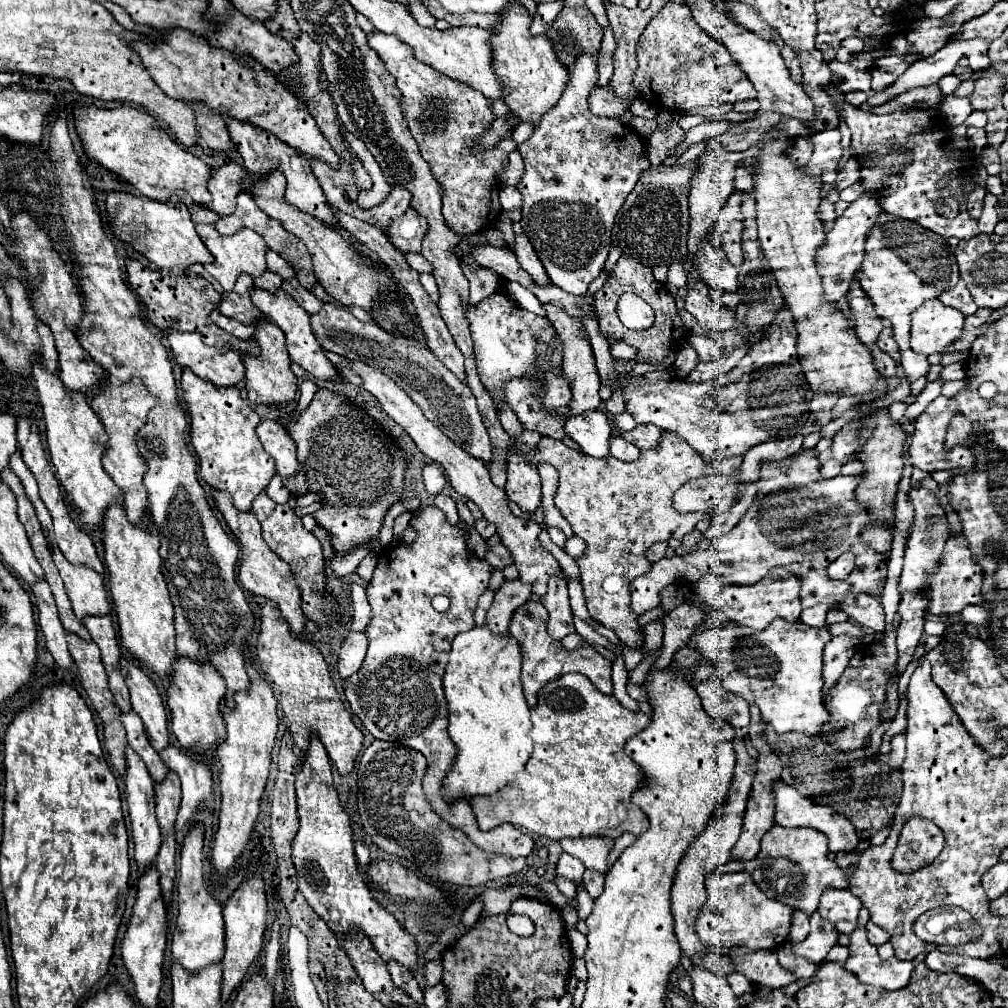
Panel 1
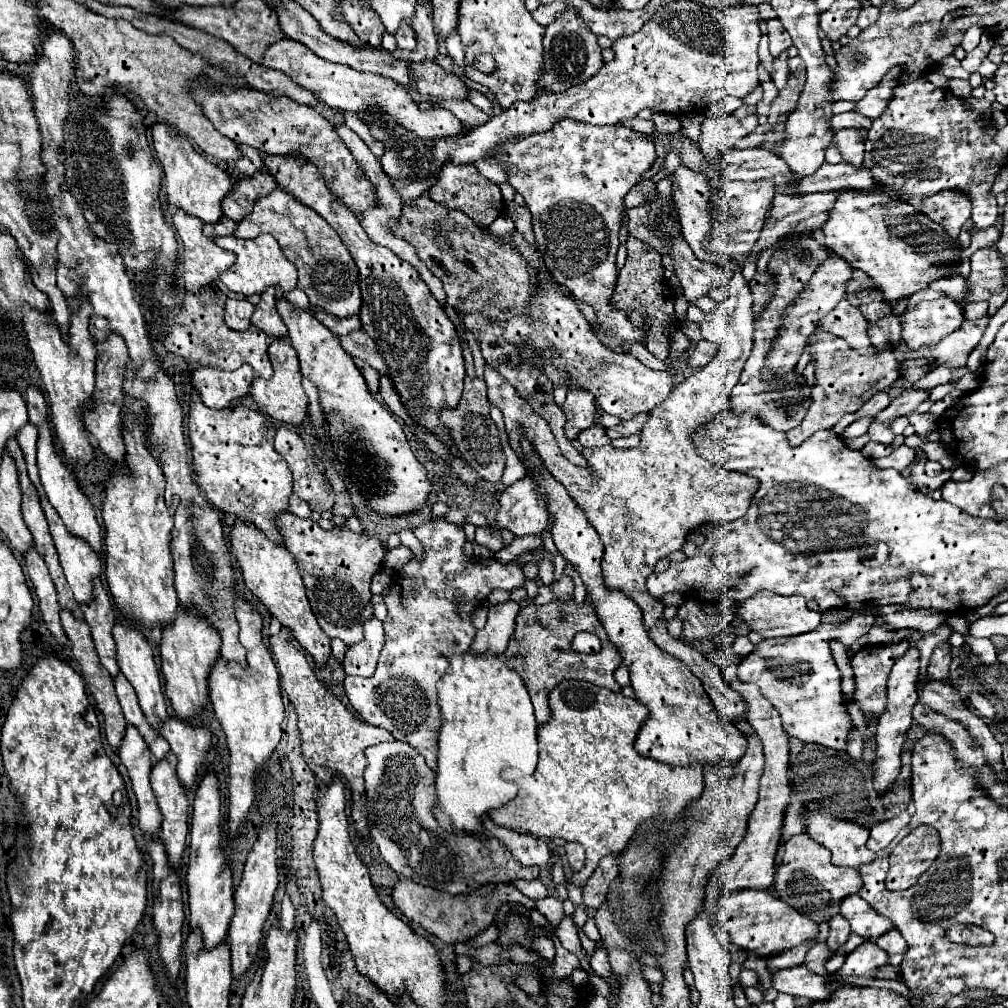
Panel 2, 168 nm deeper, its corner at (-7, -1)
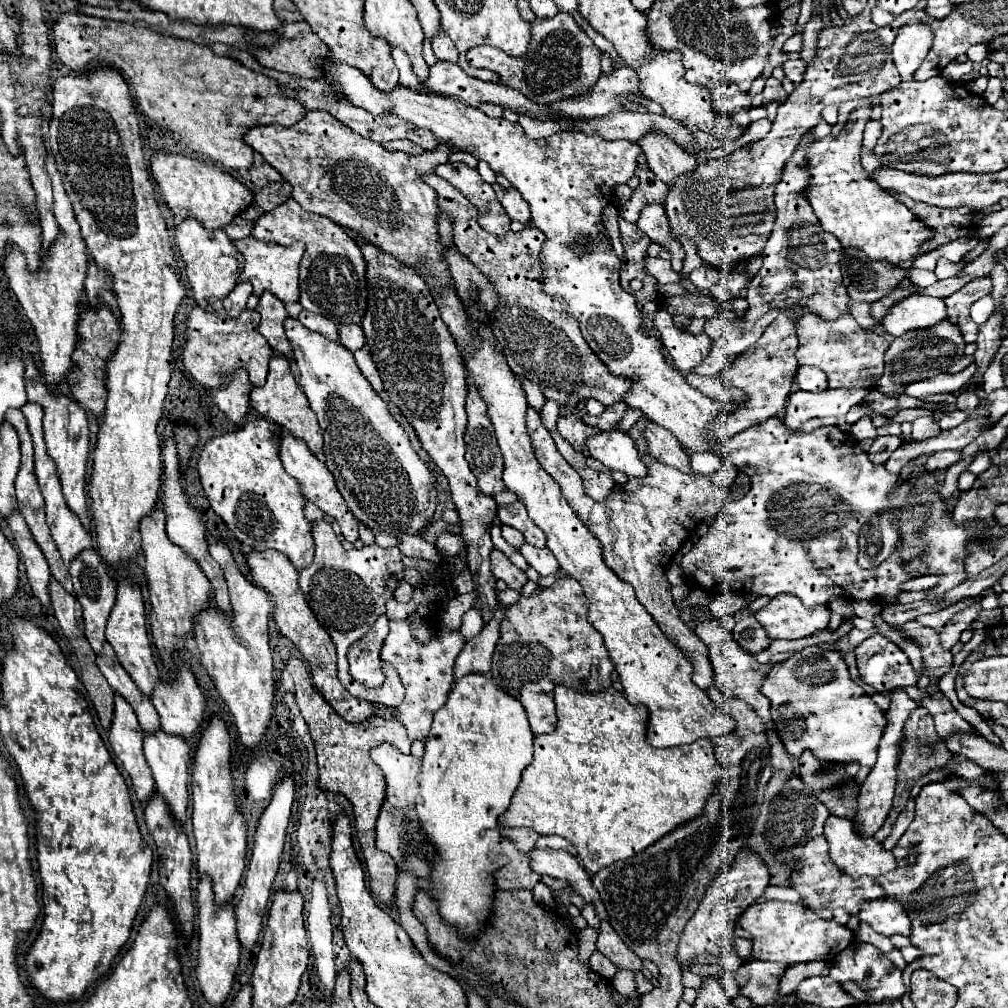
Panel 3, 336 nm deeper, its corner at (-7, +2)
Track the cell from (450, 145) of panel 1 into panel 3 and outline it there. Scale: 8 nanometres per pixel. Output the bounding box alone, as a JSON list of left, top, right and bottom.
[435,163,509,235]

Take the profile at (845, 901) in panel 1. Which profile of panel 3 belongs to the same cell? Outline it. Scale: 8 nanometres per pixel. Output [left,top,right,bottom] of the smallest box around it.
[857,901,909,935]

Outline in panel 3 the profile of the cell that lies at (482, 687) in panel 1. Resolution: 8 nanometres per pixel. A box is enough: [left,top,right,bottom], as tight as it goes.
[415,673,533,937]

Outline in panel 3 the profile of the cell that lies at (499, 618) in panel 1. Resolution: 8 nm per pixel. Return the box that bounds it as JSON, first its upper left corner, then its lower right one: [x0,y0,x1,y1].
[455,603,507,679]

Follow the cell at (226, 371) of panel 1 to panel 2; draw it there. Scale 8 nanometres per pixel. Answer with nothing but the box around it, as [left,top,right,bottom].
[193,364,255,410]

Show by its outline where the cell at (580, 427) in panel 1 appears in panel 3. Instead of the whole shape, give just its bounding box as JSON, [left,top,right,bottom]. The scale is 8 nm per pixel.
[585,431,645,477]

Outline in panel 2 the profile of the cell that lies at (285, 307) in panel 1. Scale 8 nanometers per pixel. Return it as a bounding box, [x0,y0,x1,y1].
[277,300,431,516]

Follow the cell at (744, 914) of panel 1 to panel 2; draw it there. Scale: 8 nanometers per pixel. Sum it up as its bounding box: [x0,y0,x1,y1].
[716,892,819,958]

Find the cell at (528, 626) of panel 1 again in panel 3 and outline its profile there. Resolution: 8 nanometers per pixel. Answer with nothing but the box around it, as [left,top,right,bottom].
[491,577,615,735]

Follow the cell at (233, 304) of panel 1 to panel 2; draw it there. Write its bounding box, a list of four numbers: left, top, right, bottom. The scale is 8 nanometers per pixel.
[251,288,287,340]

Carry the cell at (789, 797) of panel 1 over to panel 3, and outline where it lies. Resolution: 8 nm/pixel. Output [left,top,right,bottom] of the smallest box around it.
[825,815,895,877]

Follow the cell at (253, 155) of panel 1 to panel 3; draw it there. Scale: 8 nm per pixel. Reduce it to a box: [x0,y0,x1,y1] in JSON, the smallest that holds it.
[353,235,497,623]

